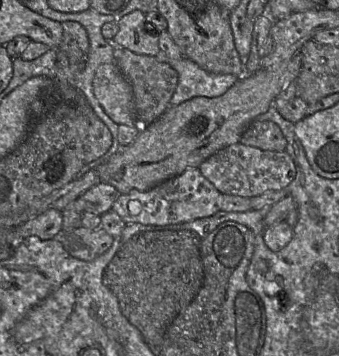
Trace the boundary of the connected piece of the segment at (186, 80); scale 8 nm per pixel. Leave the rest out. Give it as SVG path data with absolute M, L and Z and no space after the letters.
M164 52L155 55L178 73L178 84L171 99L171 105L177 105L197 96L217 97L224 94L239 78L233 74L214 74L205 71L192 60L184 57L172 59Z

